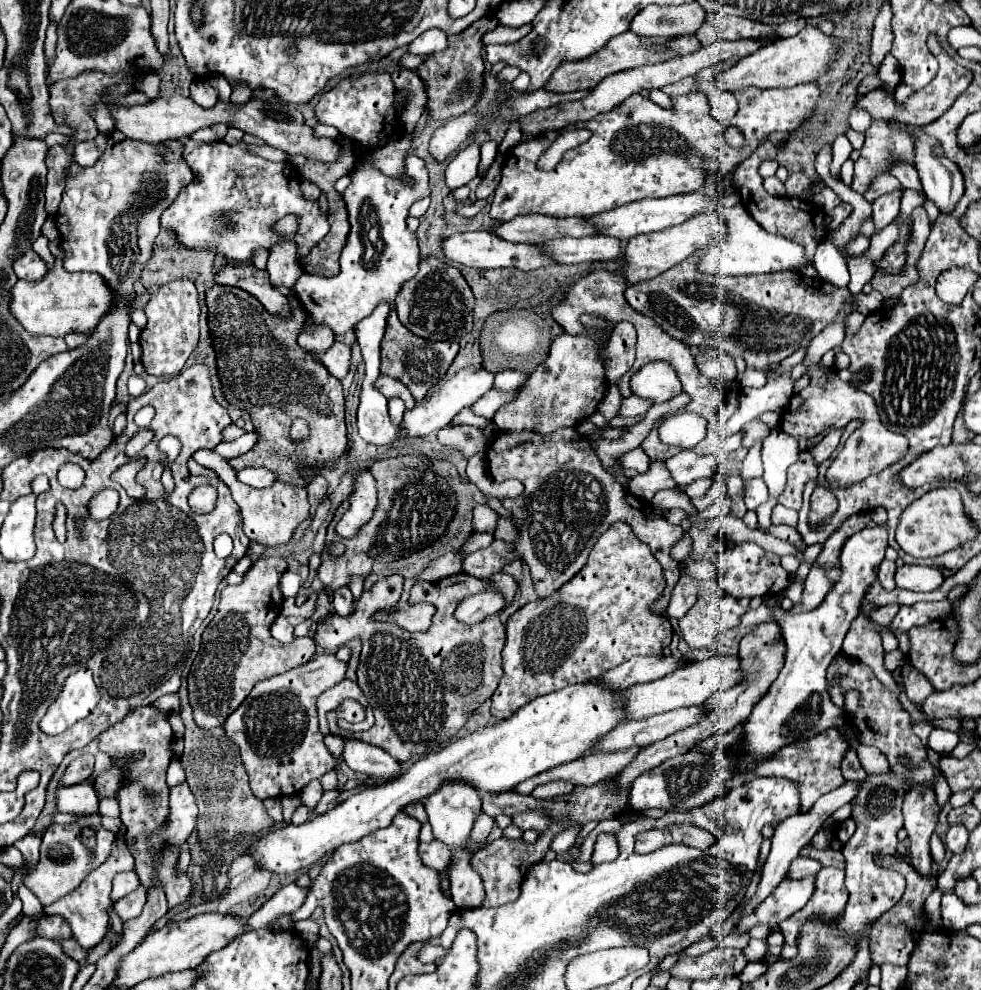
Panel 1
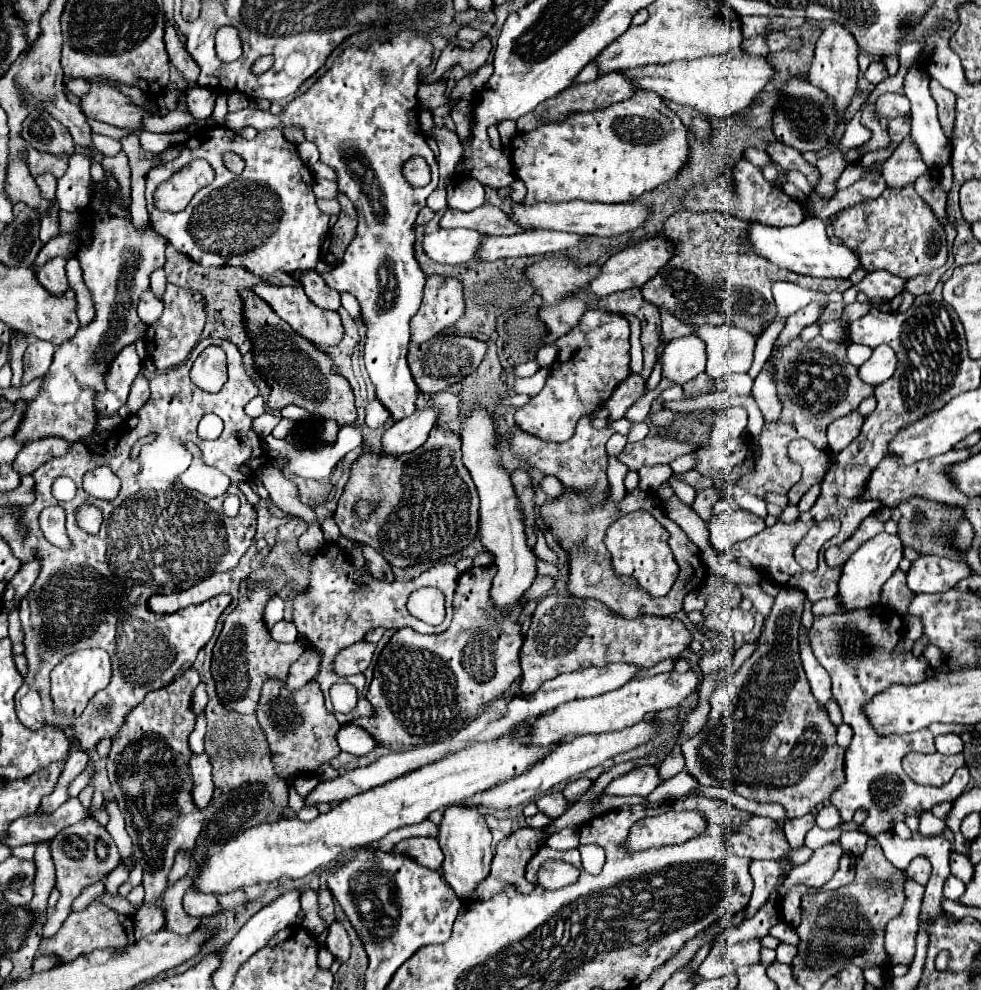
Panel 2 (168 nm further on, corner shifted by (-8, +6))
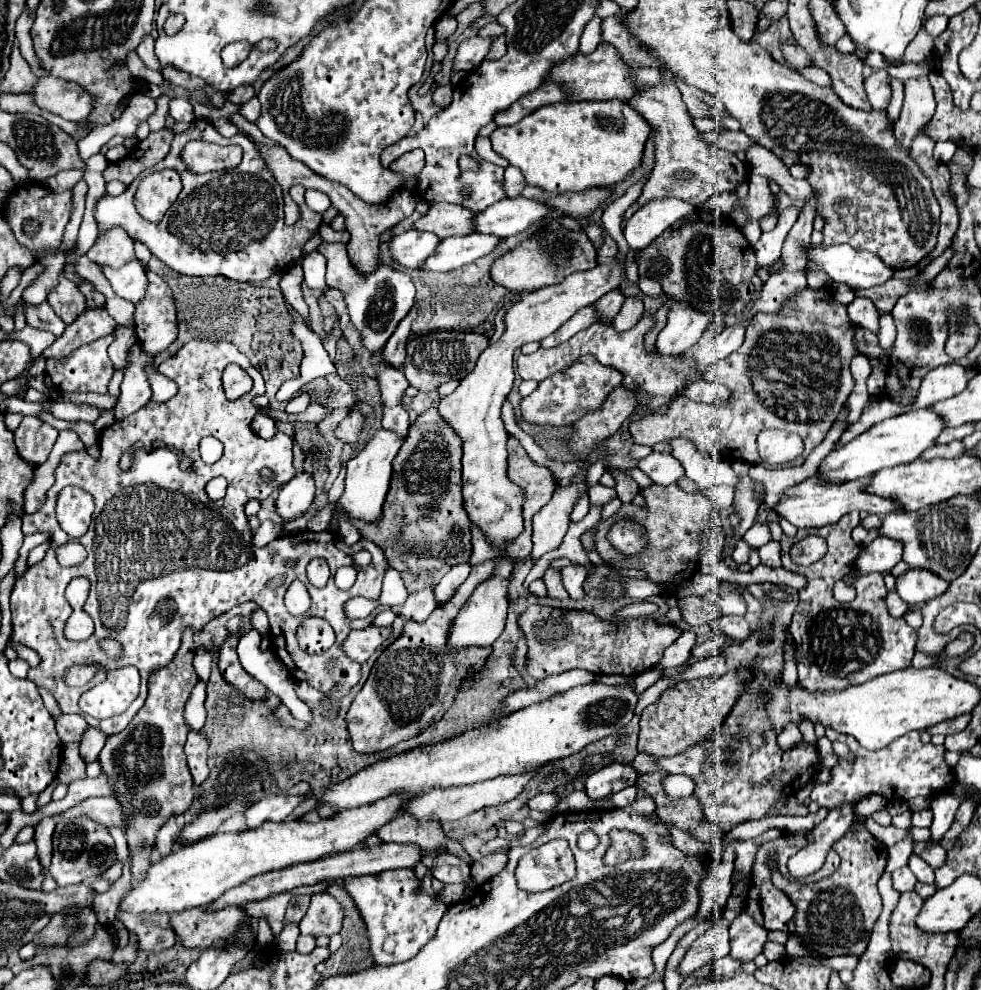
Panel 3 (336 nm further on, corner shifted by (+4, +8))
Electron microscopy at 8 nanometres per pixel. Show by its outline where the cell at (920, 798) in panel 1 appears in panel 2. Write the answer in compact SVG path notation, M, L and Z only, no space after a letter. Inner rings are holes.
M916 857L913 859L906 869L908 877L912 877L916 883L926 885L928 877L932 873L931 863L925 857Z

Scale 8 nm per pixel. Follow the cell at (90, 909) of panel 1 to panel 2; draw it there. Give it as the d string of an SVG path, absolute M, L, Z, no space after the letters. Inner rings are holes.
M110 803L106 805L108 813L110 813L110 823L108 823L108 833L112 835L112 839L116 841L118 849L120 849L120 855L122 859L128 859L132 855L132 841L126 833L126 825L124 825L124 817L122 817L122 811L118 809L116 803Z

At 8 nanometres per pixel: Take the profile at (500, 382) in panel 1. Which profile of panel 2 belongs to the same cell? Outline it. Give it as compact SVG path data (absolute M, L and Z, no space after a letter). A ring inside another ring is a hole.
M544 345L544 347L540 347L540 351L536 353L540 367L550 367L550 365L556 361L556 355L558 355L558 347L556 347L556 345Z

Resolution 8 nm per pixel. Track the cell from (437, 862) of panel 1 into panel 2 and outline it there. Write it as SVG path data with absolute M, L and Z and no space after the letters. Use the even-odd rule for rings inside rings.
M412 837L412 839L400 841L392 849L392 853L408 855L418 865L428 867L428 869L440 869L442 861L444 861L444 855L442 855L442 849L440 849L436 837L416 837L416 839Z

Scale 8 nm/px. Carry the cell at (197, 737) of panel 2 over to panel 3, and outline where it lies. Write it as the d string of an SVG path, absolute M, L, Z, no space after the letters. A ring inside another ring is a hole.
M198 683L196 689L192 691L186 709L184 709L184 719L190 727L190 731L200 731L204 727L206 719L206 709L204 709L204 697L206 697L206 683Z

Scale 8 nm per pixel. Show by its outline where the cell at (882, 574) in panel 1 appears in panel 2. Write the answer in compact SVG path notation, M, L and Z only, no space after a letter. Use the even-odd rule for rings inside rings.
M898 569L884 583L882 595L880 595L880 603L886 605L888 609L892 609L894 613L906 617L906 603L910 603L910 599L914 599L914 593L906 585L906 575Z

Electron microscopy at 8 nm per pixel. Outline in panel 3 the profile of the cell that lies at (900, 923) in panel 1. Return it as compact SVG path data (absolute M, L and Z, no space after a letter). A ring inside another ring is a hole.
M860 829L856 833L846 833L834 843L834 851L840 855L842 863L838 871L818 883L792 883L780 873L774 871L772 883L784 891L796 907L794 925L806 949L814 949L822 957L832 955L862 955L870 941L870 929L874 927L880 911L882 901L878 893L878 879L884 873L888 861L888 849L880 843L872 833Z

